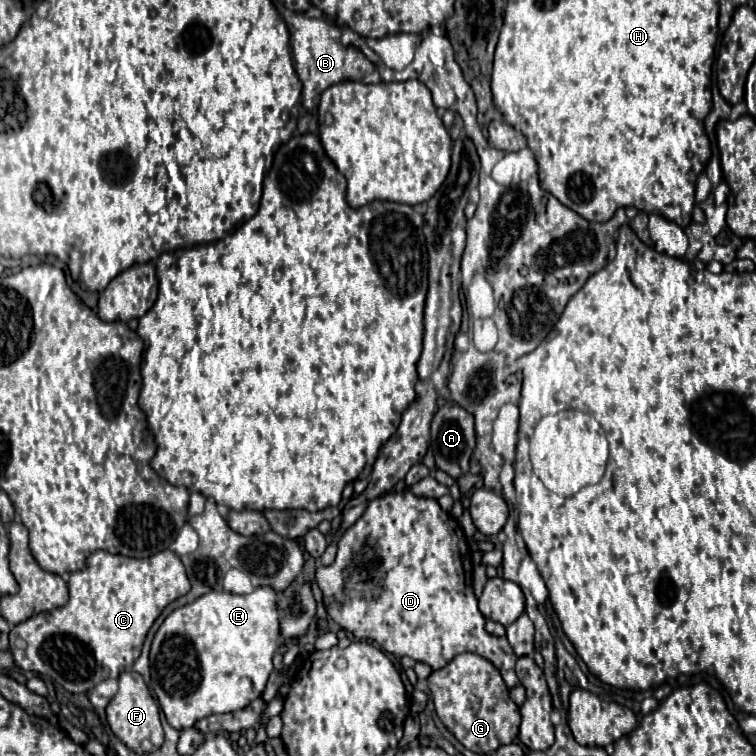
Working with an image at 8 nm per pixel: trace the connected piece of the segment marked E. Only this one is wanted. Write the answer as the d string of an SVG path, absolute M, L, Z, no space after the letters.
M260 586L246 596L230 594L224 589L212 590L200 596L200 600L194 600L168 614L168 618L158 628L150 648L152 690L158 696L168 724L176 730L192 728L198 720L210 714L236 712L258 698L266 688L270 672L274 670L272 656L280 644L278 620L280 614L276 608L276 592L268 586Z

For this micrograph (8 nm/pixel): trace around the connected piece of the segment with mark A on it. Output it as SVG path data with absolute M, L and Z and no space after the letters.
M440 404L432 424L430 424L430 450L434 452L436 468L450 474L452 478L460 478L470 468L470 458L474 452L476 434L474 434L474 416L462 410L456 404Z

